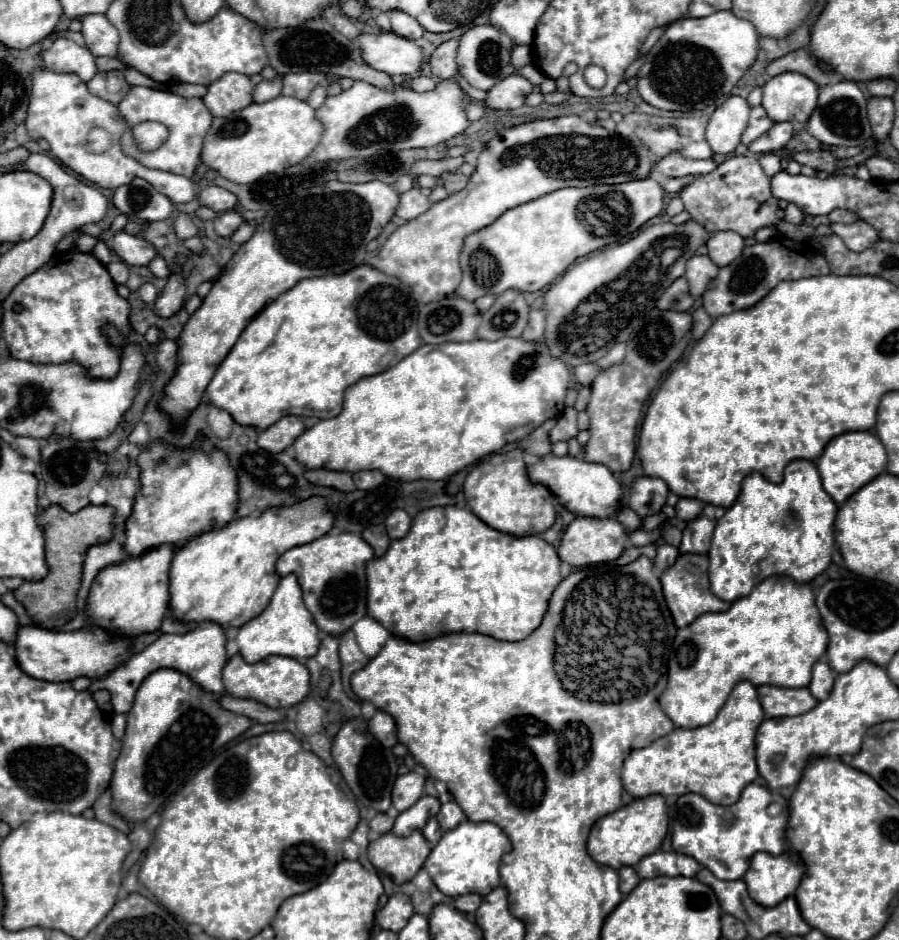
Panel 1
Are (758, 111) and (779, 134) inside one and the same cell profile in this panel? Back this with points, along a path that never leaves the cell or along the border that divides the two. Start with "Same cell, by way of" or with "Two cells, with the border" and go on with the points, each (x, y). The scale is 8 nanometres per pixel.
Two cells, with the border (748, 147), (749, 144), (751, 144), (751, 142), (757, 140), (757, 138), (765, 134), (765, 132), (768, 132), (773, 127), (774, 123)

